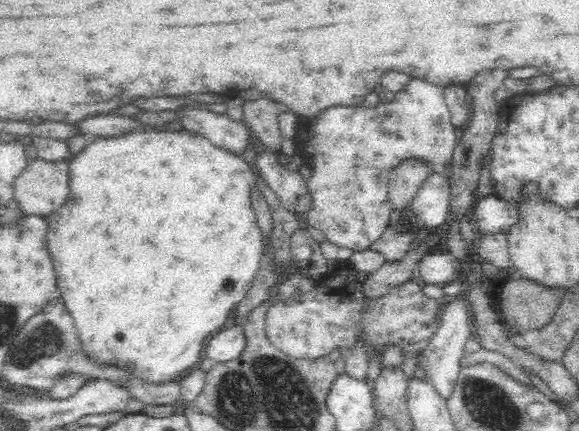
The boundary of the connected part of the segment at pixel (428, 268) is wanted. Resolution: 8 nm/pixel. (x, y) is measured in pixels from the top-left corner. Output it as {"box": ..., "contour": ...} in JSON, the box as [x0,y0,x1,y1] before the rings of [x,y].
{"box":[417,253,458,286],"contour":[[[428,253],[420,263],[417,278],[425,285],[445,286],[458,274],[457,259],[447,253]]]}

